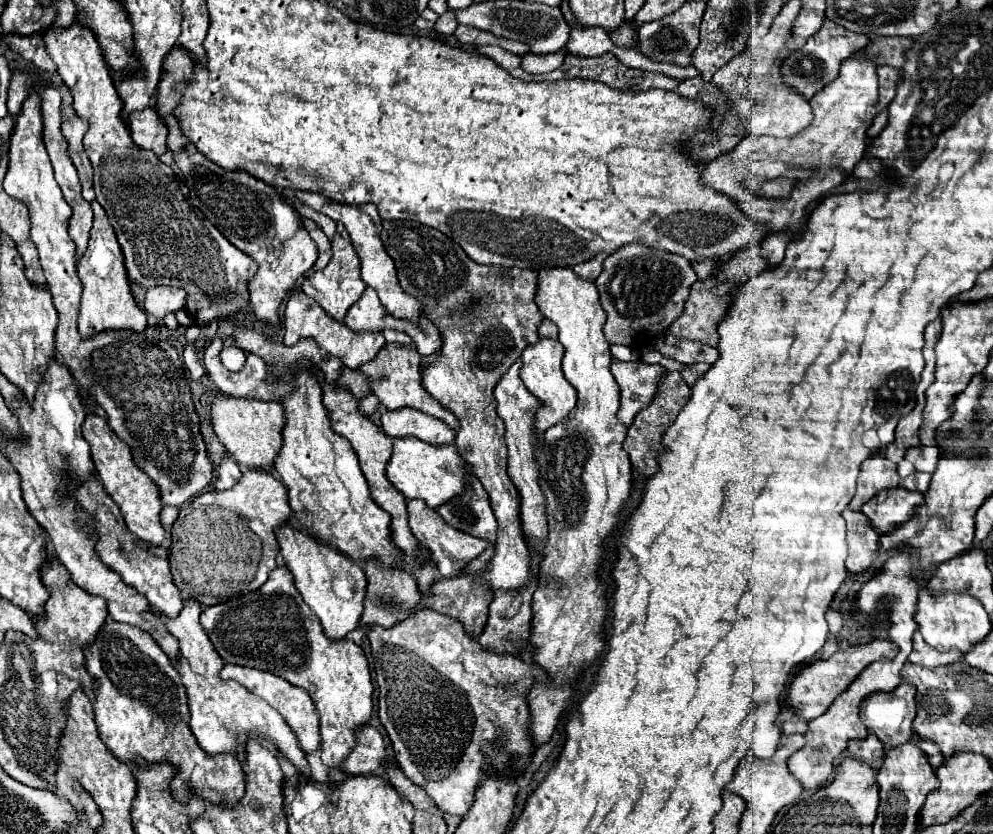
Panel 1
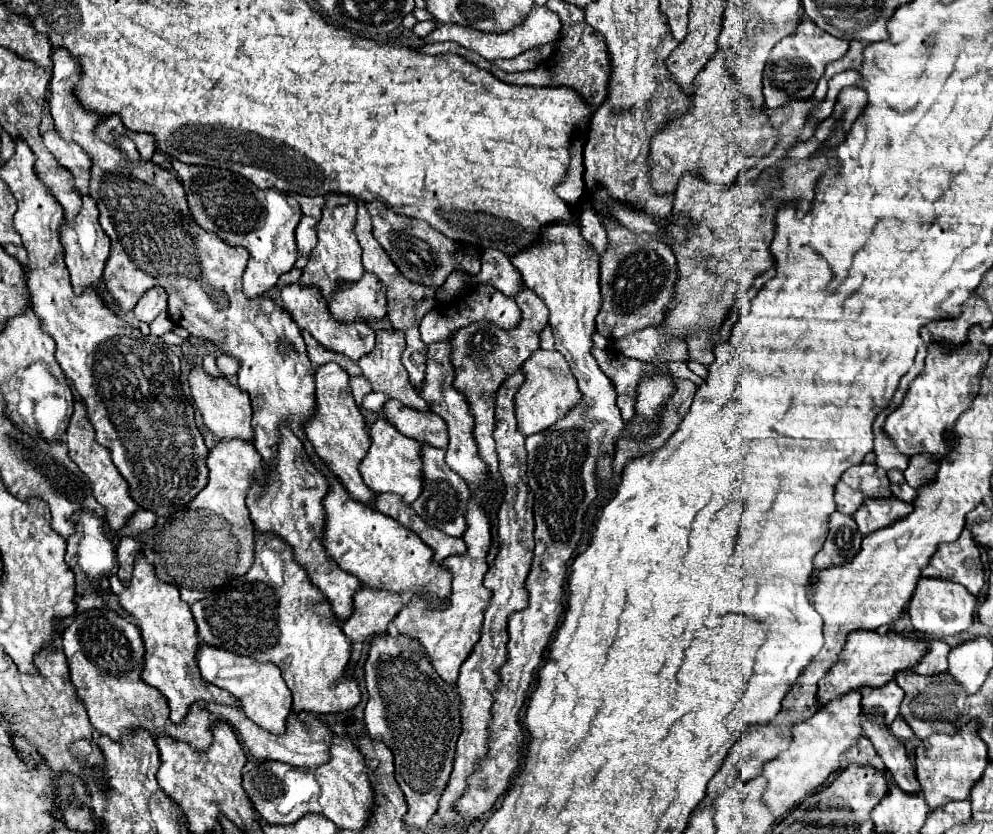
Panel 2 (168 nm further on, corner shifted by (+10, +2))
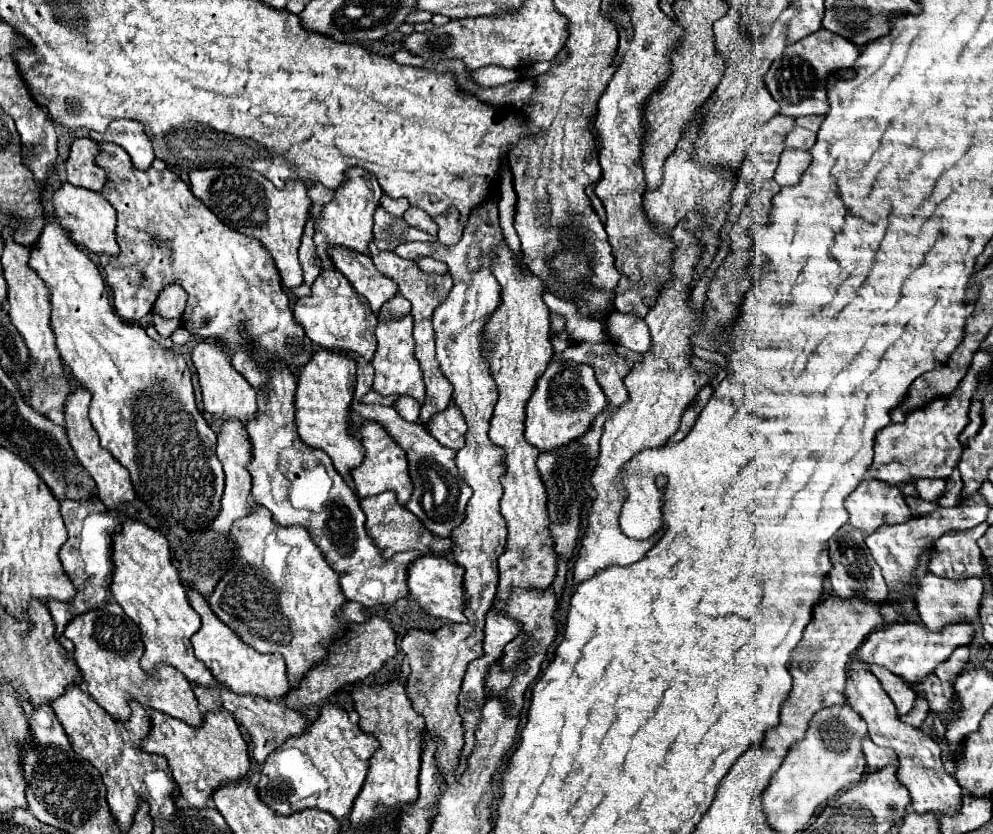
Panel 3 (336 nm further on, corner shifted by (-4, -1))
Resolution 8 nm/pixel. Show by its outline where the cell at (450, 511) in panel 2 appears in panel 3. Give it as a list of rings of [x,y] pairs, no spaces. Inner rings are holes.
[[[362,401],[352,403],[352,411],[360,413],[364,419],[382,423],[388,433],[394,437],[394,441],[404,447],[410,463],[410,475],[414,481],[414,495],[412,501],[406,505],[422,523],[426,529],[430,529],[438,537],[448,537],[452,531],[464,521],[466,503],[472,497],[470,487],[464,483],[464,479],[458,475],[456,467],[456,451],[450,447],[440,445],[432,435],[426,433],[424,425],[410,423],[400,417],[400,413],[394,407],[382,407],[382,405],[366,405]]]

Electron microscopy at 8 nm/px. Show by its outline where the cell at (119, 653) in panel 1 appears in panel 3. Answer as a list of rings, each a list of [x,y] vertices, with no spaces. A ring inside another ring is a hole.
[[[108,603],[104,609],[92,609],[84,615],[74,617],[72,623],[68,623],[64,635],[76,647],[74,659],[82,671],[86,691],[116,721],[124,723],[130,719],[130,701],[134,699],[148,713],[162,711],[188,723],[190,727],[202,727],[204,711],[200,709],[192,685],[188,683],[188,679],[184,679],[184,675],[180,675],[180,671],[174,671],[174,667],[168,665],[160,665],[156,677],[148,677],[142,671],[140,659],[144,655],[144,643],[140,627],[136,627],[136,623],[128,619],[128,615],[116,603]]]

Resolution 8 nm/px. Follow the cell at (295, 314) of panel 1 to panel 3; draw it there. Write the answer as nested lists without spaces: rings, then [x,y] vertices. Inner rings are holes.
[[[332,269],[328,275],[320,273],[320,277],[312,285],[312,293],[308,297],[300,297],[294,305],[294,319],[304,327],[306,335],[320,347],[324,349],[342,349],[342,351],[352,351],[366,361],[374,357],[376,351],[376,337],[374,337],[374,327],[378,323],[376,315],[356,295],[352,285],[340,271]]]

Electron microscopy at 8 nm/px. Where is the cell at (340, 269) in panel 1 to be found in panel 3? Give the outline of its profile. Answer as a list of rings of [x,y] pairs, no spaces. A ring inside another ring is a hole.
[[[350,169],[346,173],[346,183],[344,187],[340,187],[334,193],[334,199],[324,207],[324,211],[320,213],[320,217],[316,219],[316,235],[314,235],[314,243],[318,247],[318,257],[322,261],[322,271],[332,269],[332,261],[328,255],[328,249],[338,245],[338,247],[346,247],[358,253],[370,253],[368,251],[368,243],[372,239],[372,215],[380,203],[382,197],[382,189],[376,183],[376,179],[372,179],[372,175],[368,175],[368,171],[360,171],[360,169]]]

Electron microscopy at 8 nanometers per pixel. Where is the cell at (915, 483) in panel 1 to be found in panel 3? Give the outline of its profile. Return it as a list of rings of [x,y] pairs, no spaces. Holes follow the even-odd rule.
[[[906,497],[906,503],[910,507],[910,511],[914,515],[926,515],[926,513],[932,513],[934,509],[938,509],[940,505],[934,503],[934,501],[926,501],[922,497]]]

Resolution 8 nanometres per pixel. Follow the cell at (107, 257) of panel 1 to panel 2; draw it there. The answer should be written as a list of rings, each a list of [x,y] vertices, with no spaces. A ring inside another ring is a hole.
[[[80,194],[80,198],[82,198],[82,206],[80,206],[78,216],[74,220],[64,218],[64,222],[60,224],[60,230],[58,230],[60,242],[64,246],[64,262],[70,272],[76,294],[82,294],[86,288],[98,288],[108,252],[110,252],[110,238],[102,232],[102,228],[98,224],[98,206],[94,204],[94,198],[84,196],[84,194]]]

